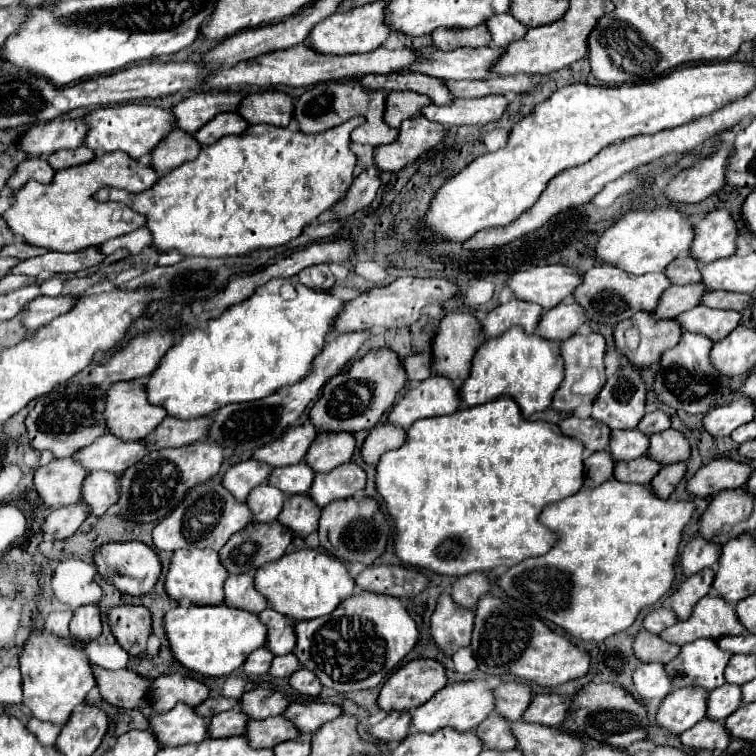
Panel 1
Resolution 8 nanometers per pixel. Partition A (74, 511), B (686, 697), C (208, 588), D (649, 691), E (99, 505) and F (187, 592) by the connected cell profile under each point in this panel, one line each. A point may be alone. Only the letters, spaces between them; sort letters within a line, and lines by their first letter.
A
B
C F
D
E

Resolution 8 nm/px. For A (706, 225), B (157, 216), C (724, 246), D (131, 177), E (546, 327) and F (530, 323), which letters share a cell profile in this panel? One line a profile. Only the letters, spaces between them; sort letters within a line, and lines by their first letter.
A C
B
D
E
F

